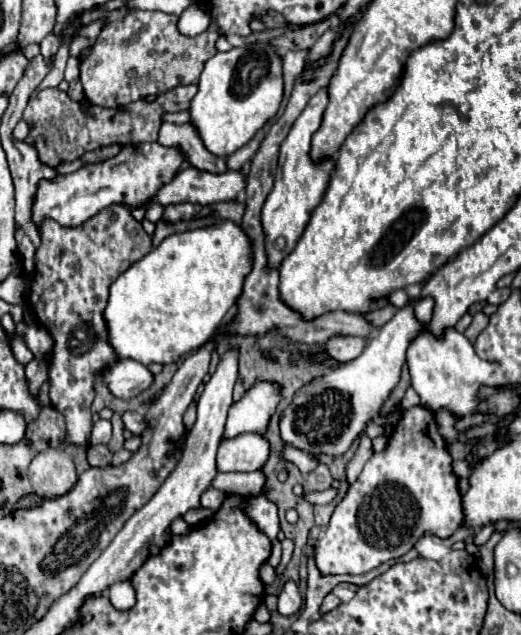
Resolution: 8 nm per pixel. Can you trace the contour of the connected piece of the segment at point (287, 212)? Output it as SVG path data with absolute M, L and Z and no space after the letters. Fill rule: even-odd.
M319 90L305 106L303 114L295 120L289 136L281 144L281 154L279 154L279 168L275 172L275 186L269 192L263 212L261 212L261 226L265 234L265 254L267 254L267 266L269 268L279 268L285 256L291 254L295 248L299 236L303 234L303 228L307 226L311 212L317 208L317 204L323 200L323 194L329 184L329 176L333 170L333 160L325 160L321 164L315 164L309 158L309 148L311 148L311 136L315 130L321 126L321 116L327 106L327 90ZM277 238L285 238L287 246L283 250L275 250L273 242Z

